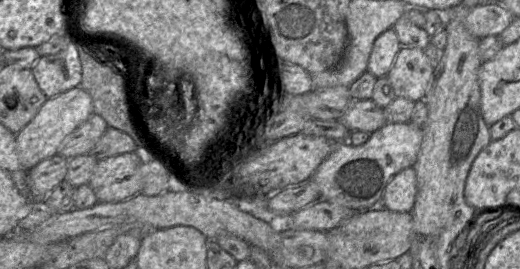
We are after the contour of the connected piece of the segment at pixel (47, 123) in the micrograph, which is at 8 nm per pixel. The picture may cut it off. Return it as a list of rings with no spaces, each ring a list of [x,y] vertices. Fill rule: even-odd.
[[[81,86],[48,98],[36,116],[16,134],[17,155],[21,167],[28,171],[40,161],[56,155],[65,138],[93,113],[92,98]]]

